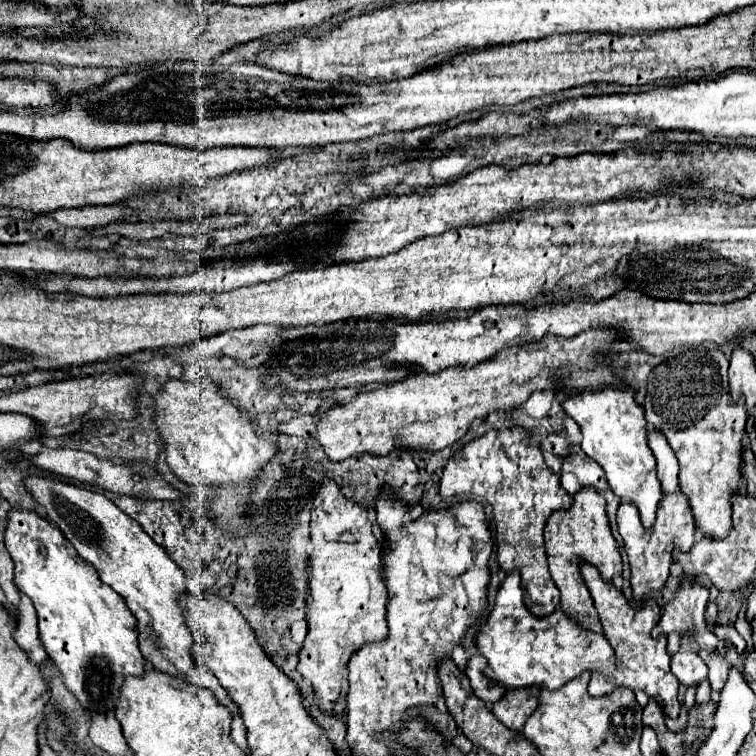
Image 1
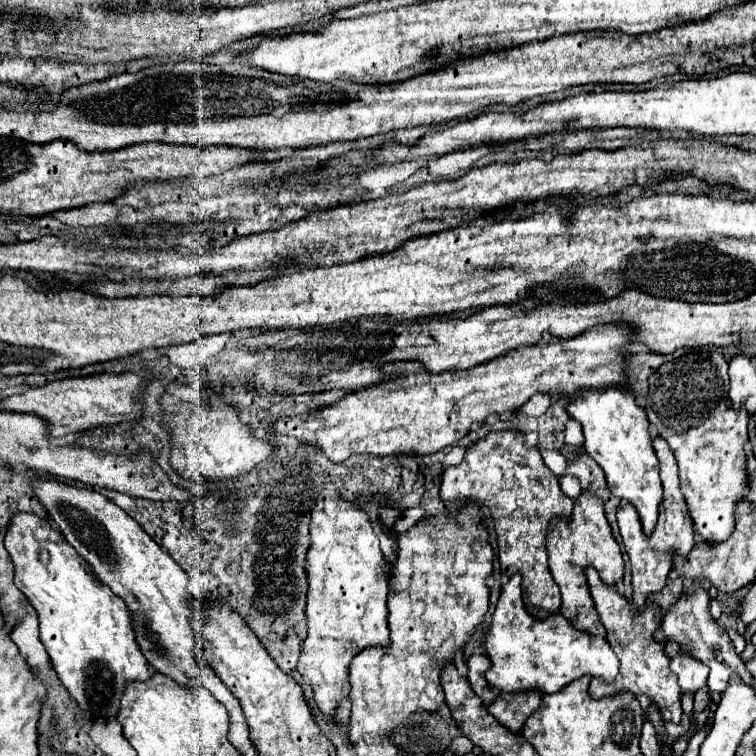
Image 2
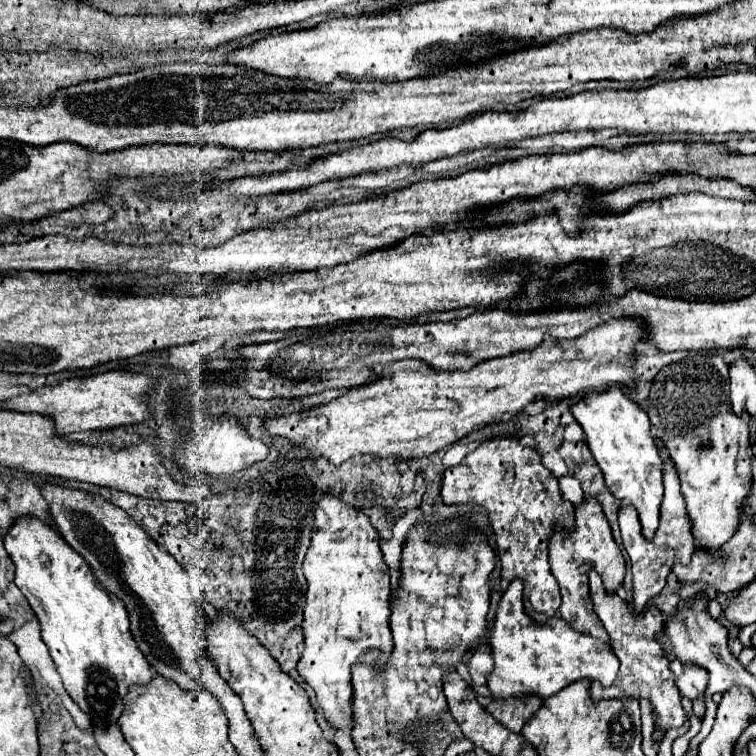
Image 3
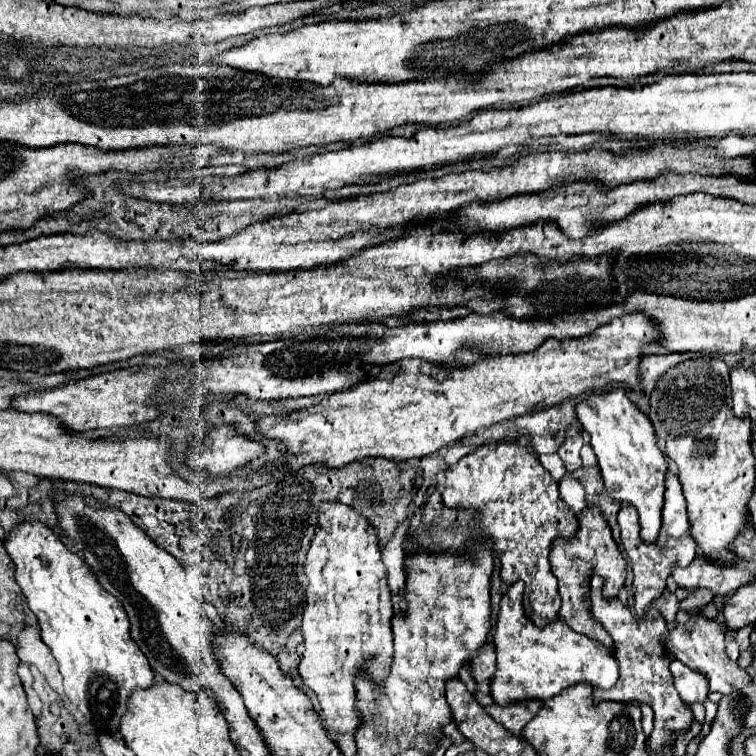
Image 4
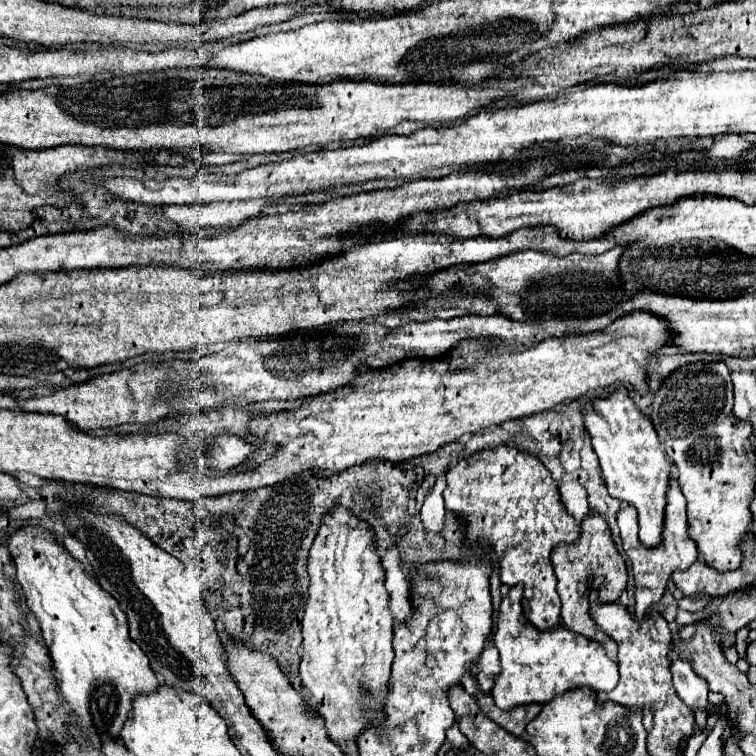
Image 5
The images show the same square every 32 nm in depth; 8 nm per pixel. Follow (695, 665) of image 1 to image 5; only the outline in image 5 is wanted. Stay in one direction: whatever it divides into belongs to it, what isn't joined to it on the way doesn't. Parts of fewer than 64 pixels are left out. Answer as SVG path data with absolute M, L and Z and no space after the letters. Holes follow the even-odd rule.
M674 660L672 666L674 688L678 696L686 702L688 708L706 708L708 706L708 682L700 678L692 666L684 660Z

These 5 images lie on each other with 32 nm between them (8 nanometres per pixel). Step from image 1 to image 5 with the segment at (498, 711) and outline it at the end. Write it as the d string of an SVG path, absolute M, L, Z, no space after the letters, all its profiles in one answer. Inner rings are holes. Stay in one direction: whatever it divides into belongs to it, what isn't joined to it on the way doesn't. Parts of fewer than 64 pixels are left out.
M480 698L478 704L486 716L490 716L496 724L500 724L504 730L508 730L514 736L522 736L526 724L534 720L542 708L540 704L526 704L524 708L502 710L502 708L496 708L496 704L488 702L488 698Z

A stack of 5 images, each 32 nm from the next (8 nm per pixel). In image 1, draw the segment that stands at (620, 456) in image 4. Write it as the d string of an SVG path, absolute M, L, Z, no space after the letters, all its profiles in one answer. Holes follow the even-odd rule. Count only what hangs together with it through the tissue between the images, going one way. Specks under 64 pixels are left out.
M626 388L626 390L588 390L588 392L580 392L578 396L570 396L562 402L564 412L576 420L576 424L580 426L580 434L582 434L582 442L580 448L584 450L586 456L590 456L592 460L596 460L604 472L606 472L606 480L612 488L612 492L616 496L620 496L622 500L628 500L632 504L638 506L640 510L640 518L642 524L646 528L652 528L654 520L656 520L656 508L658 502L662 500L662 488L660 482L656 480L656 460L648 448L646 442L646 420L644 420L644 410L642 406L636 404L634 400L634 390Z

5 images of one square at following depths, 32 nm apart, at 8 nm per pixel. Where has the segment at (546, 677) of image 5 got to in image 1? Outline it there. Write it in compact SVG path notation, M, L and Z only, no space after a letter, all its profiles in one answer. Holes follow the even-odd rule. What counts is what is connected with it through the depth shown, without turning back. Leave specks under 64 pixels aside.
M512 570L500 584L494 608L478 630L476 646L488 660L488 668L484 670L486 676L506 688L538 684L556 690L580 676L584 670L602 674L612 674L616 670L614 650L602 634L596 634L584 626L580 628L580 624L568 618L560 608L542 618L528 612L522 598L518 570Z

